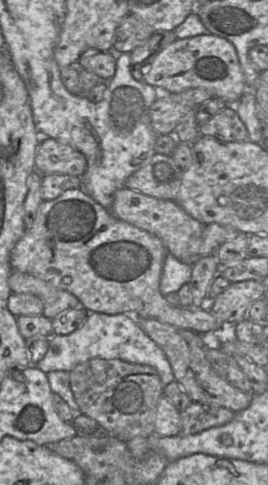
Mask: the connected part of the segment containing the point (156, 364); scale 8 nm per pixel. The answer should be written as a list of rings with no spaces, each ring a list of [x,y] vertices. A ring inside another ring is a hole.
[[[90,312],[85,322],[75,331],[67,335],[53,334],[49,338],[49,347],[36,365],[47,374],[50,388],[70,407],[74,417],[81,414],[70,388],[70,371],[77,365],[93,358],[121,359],[128,363],[153,367],[163,384],[175,381],[171,365],[163,350],[137,324],[133,316],[124,313],[109,315]]]

